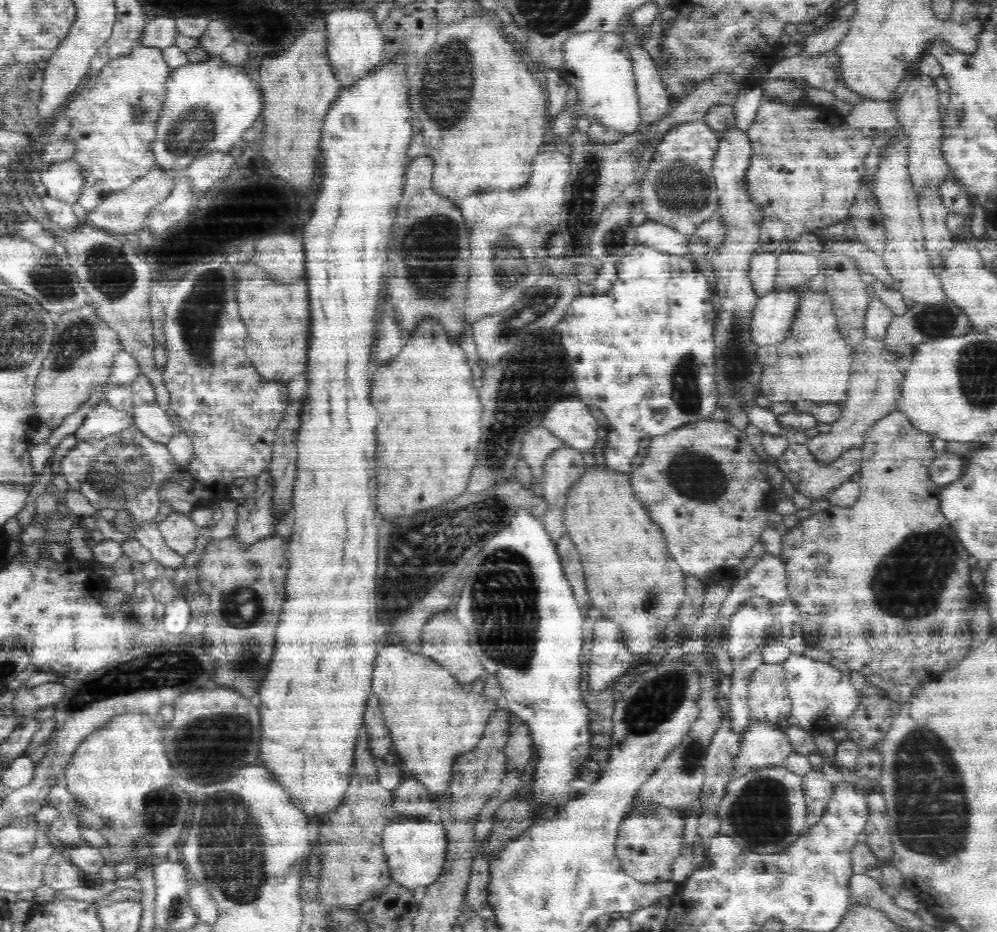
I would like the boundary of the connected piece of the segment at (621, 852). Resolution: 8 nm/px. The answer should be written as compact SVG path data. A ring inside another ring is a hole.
M660 808L641 814L632 812L621 826L615 842L615 855L624 872L637 881L670 881L673 862L682 852L682 831L685 819L677 811Z

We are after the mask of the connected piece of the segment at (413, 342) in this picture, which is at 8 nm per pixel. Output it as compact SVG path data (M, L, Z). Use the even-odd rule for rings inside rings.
M425 320L419 326L414 336L402 348L400 356L396 356L392 364L380 368L374 374L374 382L370 386L370 404L378 414L376 440L380 440L386 450L378 478L380 490L376 496L378 514L382 514L384 520L414 518L420 512L436 510L446 502L458 498L458 486L460 496L466 494L476 469L476 461L480 457L478 442L480 442L482 406L476 396L478 392L472 388L472 374L464 362L462 348L458 344L450 344L445 332L441 330L440 323L435 320ZM444 444L446 444L446 466L440 464L442 462L440 458L444 458Z

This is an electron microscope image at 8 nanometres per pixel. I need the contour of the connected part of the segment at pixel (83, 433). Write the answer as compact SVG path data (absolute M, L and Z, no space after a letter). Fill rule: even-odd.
M106 404L92 405L73 437L79 443L88 443L117 433L129 423L129 416L132 416L132 411L120 412Z

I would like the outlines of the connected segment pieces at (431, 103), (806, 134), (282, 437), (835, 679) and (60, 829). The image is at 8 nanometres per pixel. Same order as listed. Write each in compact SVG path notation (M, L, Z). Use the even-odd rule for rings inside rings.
M470 12L461 21L440 26L432 38L431 49L406 76L408 106L420 120L423 144L428 150L426 156L430 156L434 162L432 190L446 200L464 200L472 194L490 190L506 192L526 186L530 180L534 154L544 142L549 120L546 116L548 103L542 88L534 82L494 24L496 22L487 16ZM462 72L466 72L466 82L456 82L456 76Z
M764 99L747 136L753 155L746 179L756 199L764 205L764 220L758 241L760 248L768 246L772 252L779 251L780 243L785 238L793 243L804 233L848 218L848 207L859 187L859 179L864 176L864 158L869 158L874 147L857 130L849 127L844 118L833 111L833 107L803 106L792 109L791 104L784 105L782 102L768 102Z
M308 395L292 402L284 410L276 428L273 456L269 471L276 481L276 507L282 516L290 510L291 488L297 475L298 432L302 428L302 412L308 404Z
M788 655L783 660L784 670L787 679L785 687L787 696L791 700L791 712L787 717L789 724L802 727L814 726L824 708L826 708L826 718L836 716L834 720L846 719L850 716L852 709L857 703L859 694L849 681L849 675L836 669L829 662L816 660L808 655Z
M53 784L47 794L47 804L56 810L56 818L50 822L48 837L58 840L63 852L72 852L86 846L88 840L84 830L88 828L84 812L88 810L84 801L64 784Z

